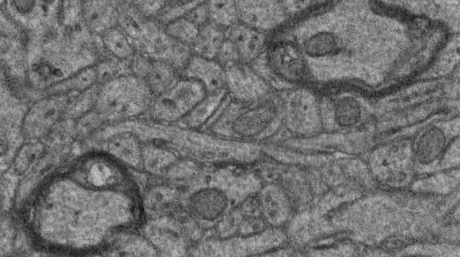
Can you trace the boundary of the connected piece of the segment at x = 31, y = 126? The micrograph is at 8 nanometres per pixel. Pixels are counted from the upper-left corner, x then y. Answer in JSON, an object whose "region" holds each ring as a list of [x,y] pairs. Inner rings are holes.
{"region":[[[61,93],[36,101],[23,120],[27,140],[44,140],[55,123],[62,117],[68,103],[76,93]]]}

